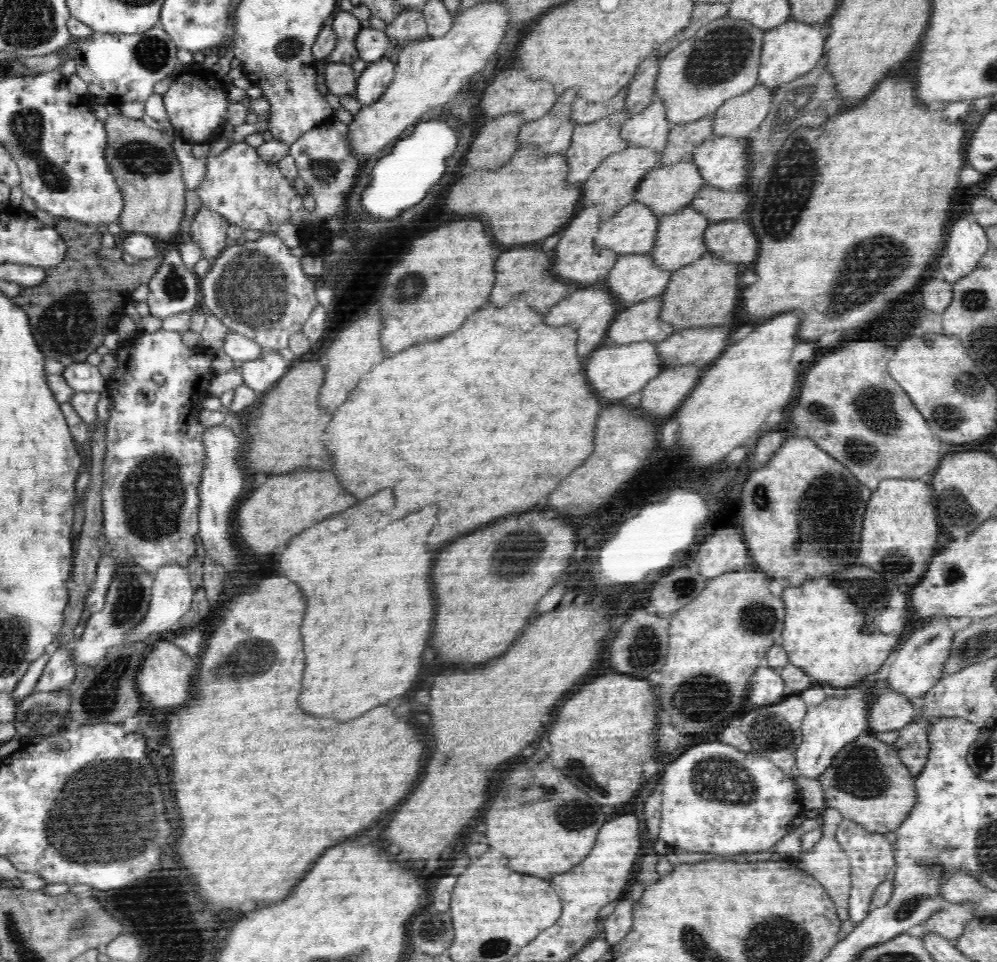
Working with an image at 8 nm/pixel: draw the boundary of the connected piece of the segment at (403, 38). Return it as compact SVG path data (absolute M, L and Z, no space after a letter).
M416 9L404 10L387 25L384 32L393 43L393 48L407 42L421 40L421 37L427 34L427 22L423 11Z

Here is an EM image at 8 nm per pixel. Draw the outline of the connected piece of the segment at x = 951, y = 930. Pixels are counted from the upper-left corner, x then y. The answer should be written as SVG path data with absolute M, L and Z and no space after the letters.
M972 903L949 904L946 909L922 923L921 928L925 932L939 934L948 940L956 940L960 938L965 924L972 922L972 920L978 920L978 917L974 915L974 905Z

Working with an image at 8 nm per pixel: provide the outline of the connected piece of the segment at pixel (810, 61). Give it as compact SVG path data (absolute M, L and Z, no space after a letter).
M788 20L765 32L759 68L759 84L776 89L778 85L792 82L812 70L823 60L824 42L829 35L827 23L802 23Z

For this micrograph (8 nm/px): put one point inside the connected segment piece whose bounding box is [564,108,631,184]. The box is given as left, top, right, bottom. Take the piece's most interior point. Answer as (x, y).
(591, 143)

